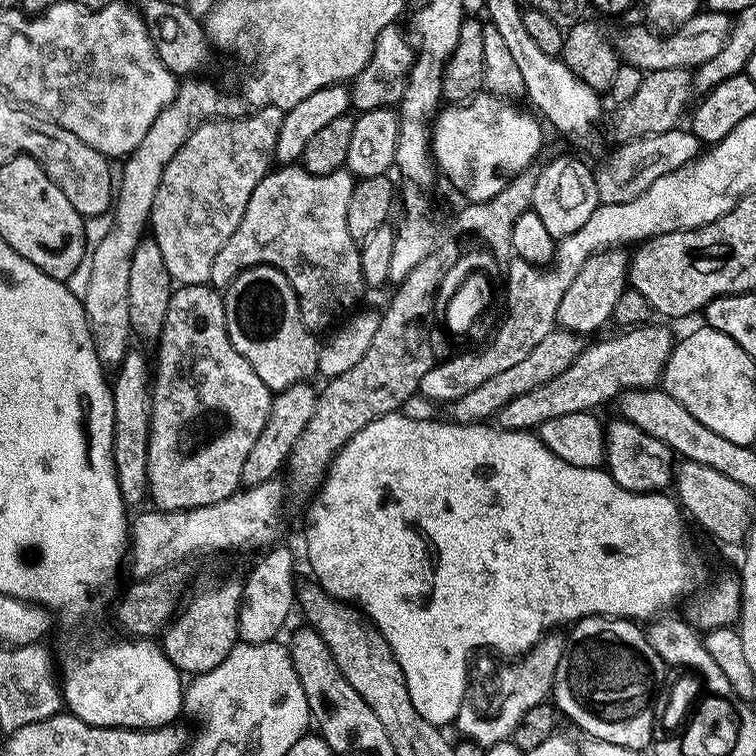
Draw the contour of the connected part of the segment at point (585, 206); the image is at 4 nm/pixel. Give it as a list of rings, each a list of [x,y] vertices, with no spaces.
[[[560,156],[552,160],[540,172],[536,185],[530,188],[531,211],[542,218],[546,230],[557,238],[563,238],[574,234],[578,226],[586,223],[586,218],[594,214],[597,204],[600,203],[598,190],[596,189],[596,177],[591,167],[587,168],[580,160],[572,156]]]

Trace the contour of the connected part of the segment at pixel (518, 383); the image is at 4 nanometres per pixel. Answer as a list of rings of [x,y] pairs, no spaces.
[[[559,326],[553,328],[552,332],[546,334],[546,338],[542,338],[542,342],[538,342],[538,346],[534,346],[534,350],[530,350],[530,354],[526,354],[526,358],[520,359],[516,365],[502,370],[499,374],[494,374],[494,378],[482,382],[482,386],[474,386],[470,394],[462,394],[462,398],[447,401],[447,419],[451,423],[462,425],[481,425],[491,421],[500,409],[514,398],[518,398],[518,394],[538,390],[538,386],[546,386],[546,382],[551,382],[553,378],[558,378],[558,374],[563,374],[570,366],[574,366],[574,360],[586,347],[585,341],[580,340],[583,339],[577,333],[567,332]]]

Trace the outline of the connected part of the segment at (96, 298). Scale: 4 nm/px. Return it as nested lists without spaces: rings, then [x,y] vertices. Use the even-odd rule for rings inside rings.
[[[172,101],[166,110],[162,110],[157,118],[154,118],[154,123],[150,126],[149,132],[142,138],[142,142],[138,142],[135,150],[123,161],[124,169],[121,172],[119,169],[118,183],[114,188],[114,215],[110,234],[106,234],[106,238],[102,238],[102,242],[90,252],[92,258],[90,283],[88,283],[86,294],[82,297],[84,313],[88,319],[90,334],[94,338],[94,350],[98,350],[98,358],[108,370],[115,369],[124,361],[126,354],[130,351],[128,340],[133,339],[132,327],[130,326],[129,283],[130,261],[134,259],[134,249],[138,246],[140,239],[143,239],[146,229],[149,227],[152,207],[154,206],[154,194],[158,194],[158,182],[162,182],[162,174],[166,170],[170,158],[174,158],[174,154],[178,154],[178,150],[182,150],[186,138],[190,138],[188,132],[176,132],[176,120],[180,120],[178,116],[180,114],[176,112],[176,103]]]

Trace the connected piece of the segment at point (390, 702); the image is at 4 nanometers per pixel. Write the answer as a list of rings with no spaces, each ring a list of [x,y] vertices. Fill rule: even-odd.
[[[315,578],[307,579],[301,579],[295,585],[295,603],[299,610],[301,608],[304,611],[304,616],[308,619],[305,620],[307,627],[314,629],[322,642],[326,642],[338,670],[342,670],[346,682],[350,682],[350,686],[358,690],[363,707],[382,722],[395,750],[420,750],[420,720],[423,715],[418,714],[418,710],[414,710],[414,702],[410,702],[406,678],[390,646],[379,632],[370,631],[365,617],[351,603],[336,600],[326,594],[326,590],[322,590]]]

